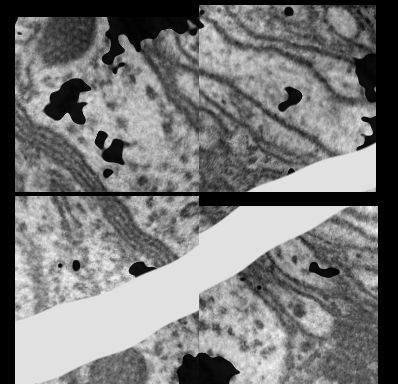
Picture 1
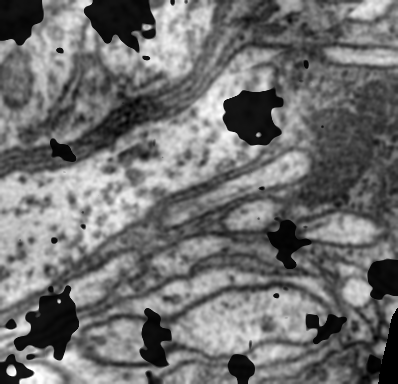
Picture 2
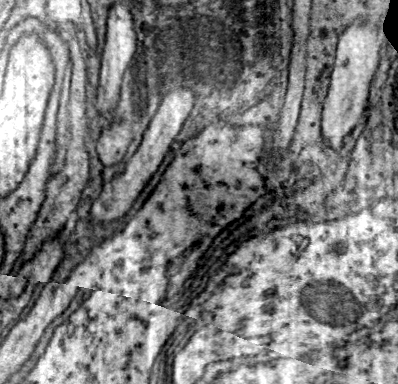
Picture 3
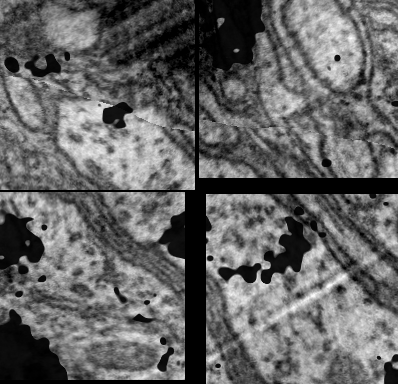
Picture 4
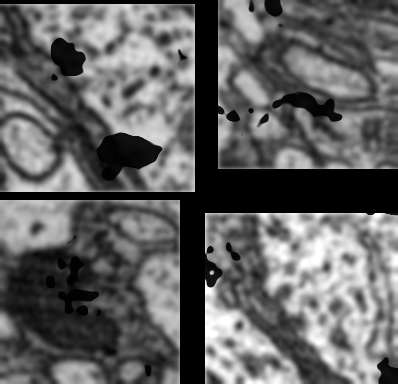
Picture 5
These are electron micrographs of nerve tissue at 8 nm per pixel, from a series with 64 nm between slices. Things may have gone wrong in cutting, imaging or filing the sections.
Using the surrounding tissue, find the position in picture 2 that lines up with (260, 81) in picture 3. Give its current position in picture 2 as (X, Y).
(311, 88)

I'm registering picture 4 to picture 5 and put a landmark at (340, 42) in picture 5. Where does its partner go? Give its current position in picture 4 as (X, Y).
(290, 64)

